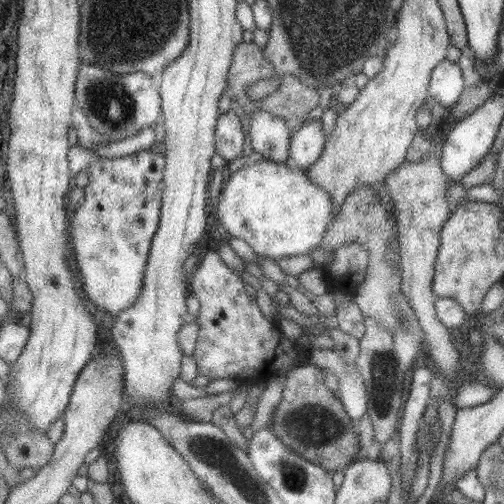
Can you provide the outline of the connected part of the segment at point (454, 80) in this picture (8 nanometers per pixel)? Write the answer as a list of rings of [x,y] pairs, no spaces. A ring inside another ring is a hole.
[[[445,58],[433,67],[426,97],[431,97],[437,104],[447,109],[458,102],[463,90],[464,82],[456,62],[450,62]]]

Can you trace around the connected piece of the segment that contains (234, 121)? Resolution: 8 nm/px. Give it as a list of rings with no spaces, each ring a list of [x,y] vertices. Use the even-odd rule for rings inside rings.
[[[229,109],[224,114],[219,113],[215,122],[215,152],[227,162],[234,158],[241,157],[243,150],[241,148],[245,136],[241,129],[242,123],[233,110]]]

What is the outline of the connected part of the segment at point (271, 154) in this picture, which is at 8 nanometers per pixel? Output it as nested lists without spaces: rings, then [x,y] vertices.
[[[261,110],[253,112],[247,123],[253,152],[257,152],[262,159],[285,164],[292,134],[287,124]]]

